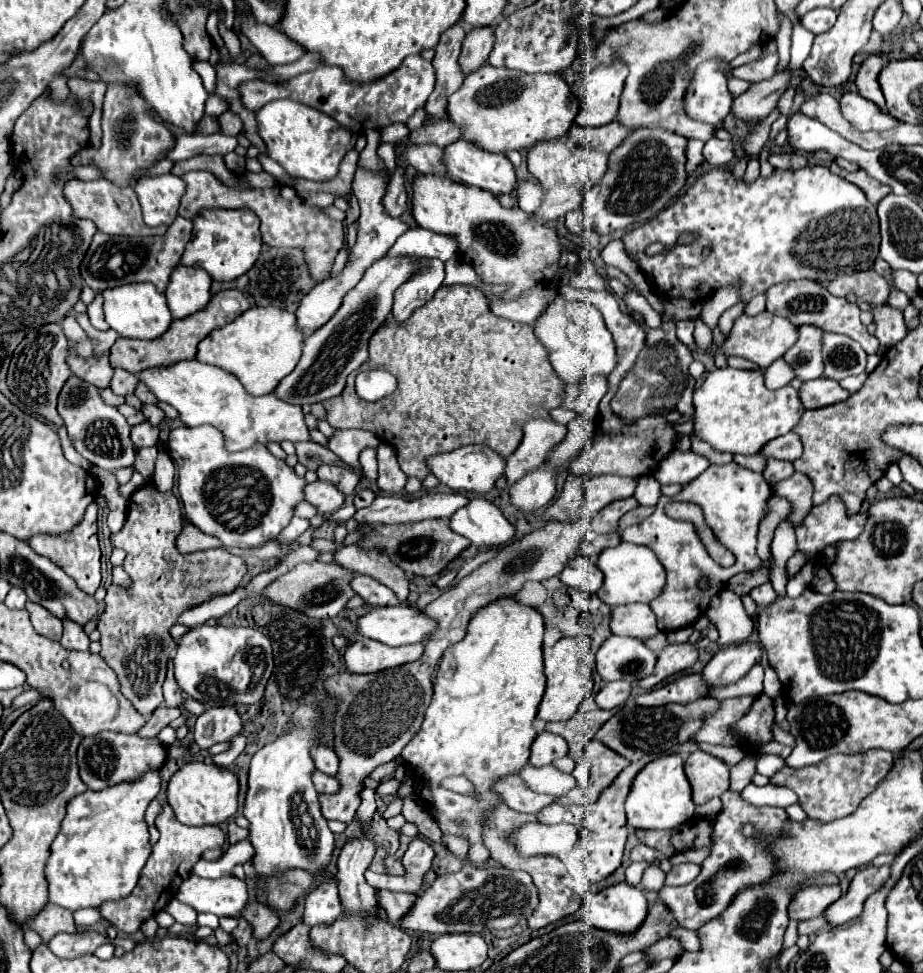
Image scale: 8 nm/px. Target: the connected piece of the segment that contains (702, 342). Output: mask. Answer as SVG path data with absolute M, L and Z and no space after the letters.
M696 316L696 332L694 332L694 338L696 338L696 344L700 348L710 348L710 344L712 344L712 328L706 326L704 322L700 322L700 316Z

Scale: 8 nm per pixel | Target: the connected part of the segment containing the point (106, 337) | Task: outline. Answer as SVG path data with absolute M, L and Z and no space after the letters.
M76 314L76 320L80 322L80 326L84 328L87 335L97 341L97 346L94 350L95 357L99 357L105 351L109 350L118 338L117 332L112 329L105 332L94 329L94 326L90 324L90 320L88 320L86 314Z

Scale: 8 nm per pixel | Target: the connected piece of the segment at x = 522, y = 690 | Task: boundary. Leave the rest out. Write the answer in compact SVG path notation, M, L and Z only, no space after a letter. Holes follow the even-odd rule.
M512 598L496 600L496 602L492 602L490 606L484 606L480 612L476 612L476 616L474 616L474 618L470 620L470 624L468 624L466 636L464 636L460 642L456 642L454 646L446 648L446 652L442 654L442 660L440 660L440 666L438 666L438 674L436 674L436 680L434 680L434 696L432 696L432 702L430 702L430 706L428 706L428 710L426 710L422 728L420 728L420 732L410 740L410 744L402 750L402 762L406 764L408 772L414 774L414 776L418 776L418 780L424 782L424 784L428 784L428 788L430 788L432 800L426 802L426 804L428 804L428 808L432 810L432 820L440 826L442 834L448 834L448 832L452 832L452 828L458 828L456 834L464 836L466 842L470 844L470 854L468 854L468 858L470 858L470 862L472 862L474 866L484 866L484 864L490 860L490 852L488 852L488 848L484 846L484 840L482 840L482 826L484 826L484 824L482 824L482 812L486 812L486 808L494 808L494 804L498 804L498 800L502 800L500 796L490 796L490 792L486 792L486 790L490 790L490 784L494 784L494 780L498 780L498 776L512 776L512 774L518 774L518 772L528 764L530 746L532 746L534 738L538 736L536 730L534 730L534 726L532 726L532 722L534 722L534 718L536 718L536 708L538 708L538 704L540 704L540 700L542 700L544 684L546 684L544 672L542 672L542 636L544 636L544 620L542 620L542 614L536 612L534 608L530 608L530 606L518 604L518 602L512 600ZM448 776L466 776L466 778L474 784L476 792L480 794L480 800L474 800L474 798L468 798L468 796L462 796L462 794L456 794L456 792L452 792L452 790L442 788L442 786L440 786L440 778L448 778Z

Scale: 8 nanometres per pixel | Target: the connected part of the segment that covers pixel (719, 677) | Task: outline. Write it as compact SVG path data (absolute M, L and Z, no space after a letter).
M742 642L720 648L702 670L708 686L724 686L740 680L762 658L762 646L756 642Z

